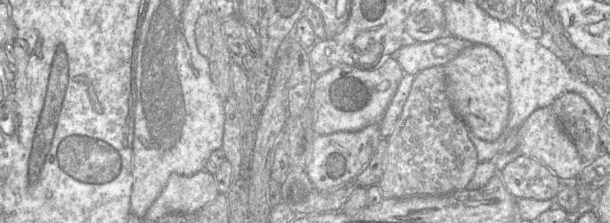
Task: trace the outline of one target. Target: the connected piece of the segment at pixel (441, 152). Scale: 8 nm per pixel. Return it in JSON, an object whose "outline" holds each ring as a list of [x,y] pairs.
{"outline":[[[444,66],[415,75],[402,113],[387,138],[384,173],[378,184],[382,197],[444,196],[466,189],[479,163],[468,132],[448,98]]]}

